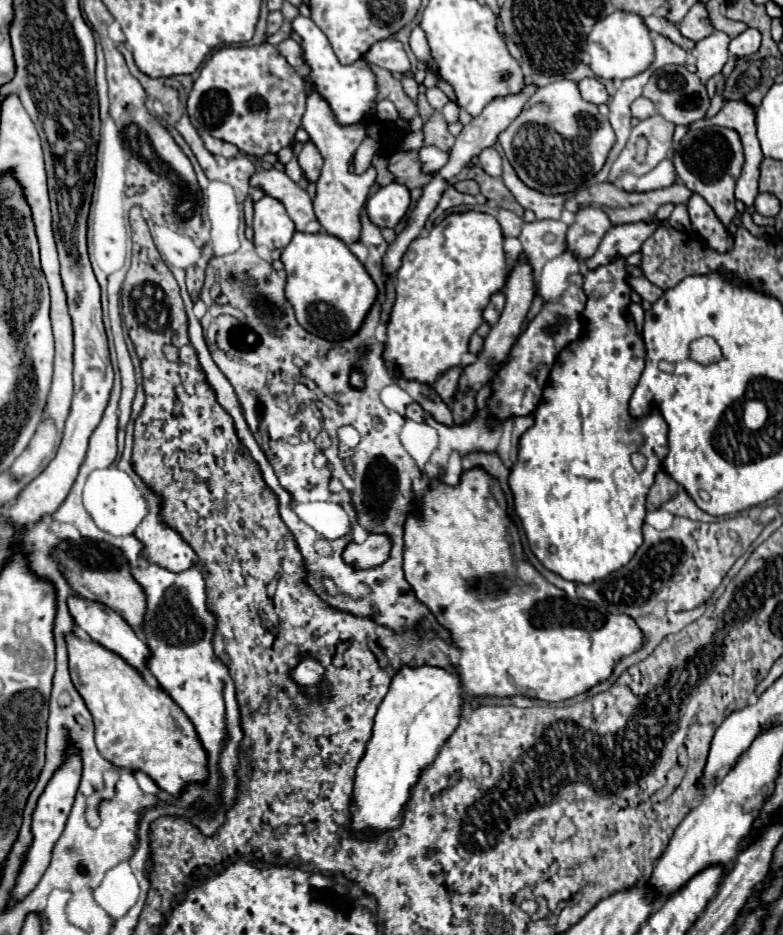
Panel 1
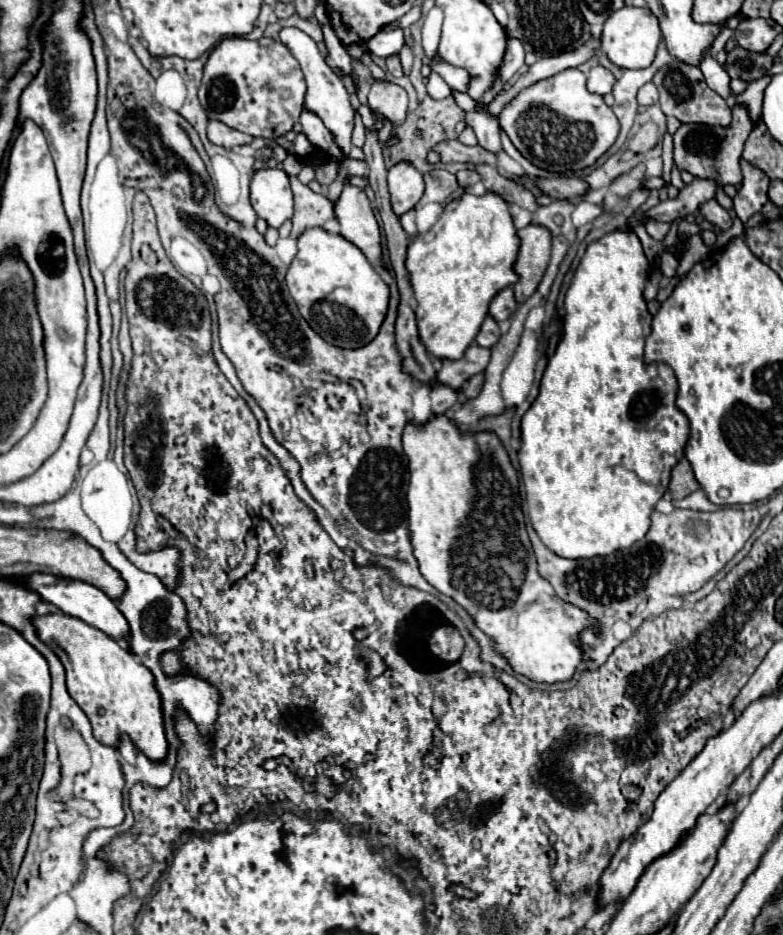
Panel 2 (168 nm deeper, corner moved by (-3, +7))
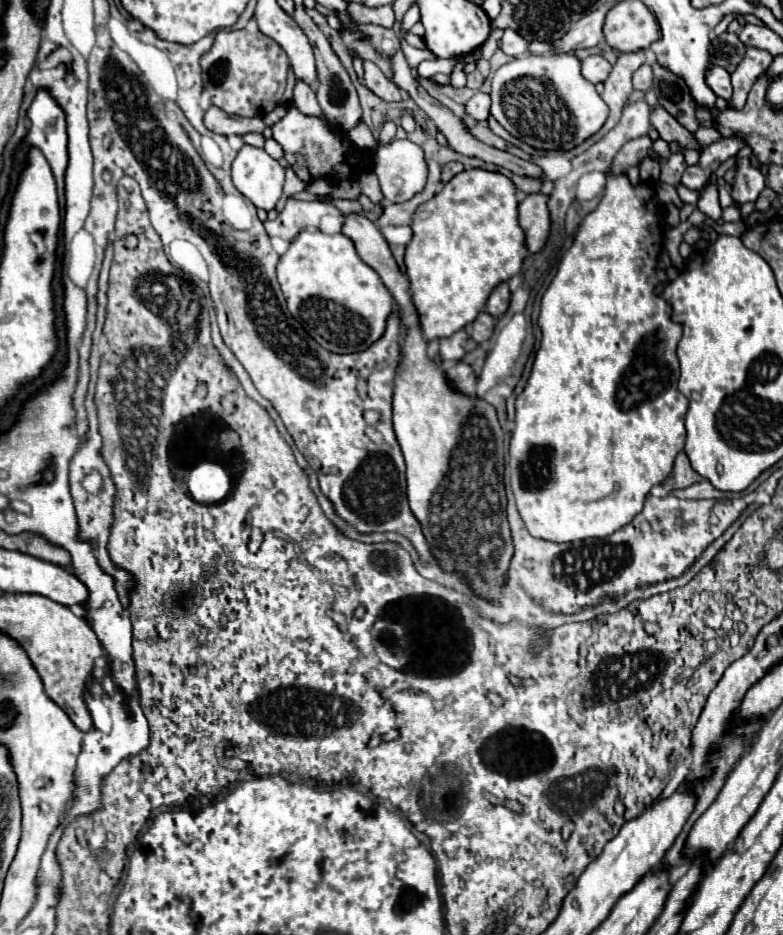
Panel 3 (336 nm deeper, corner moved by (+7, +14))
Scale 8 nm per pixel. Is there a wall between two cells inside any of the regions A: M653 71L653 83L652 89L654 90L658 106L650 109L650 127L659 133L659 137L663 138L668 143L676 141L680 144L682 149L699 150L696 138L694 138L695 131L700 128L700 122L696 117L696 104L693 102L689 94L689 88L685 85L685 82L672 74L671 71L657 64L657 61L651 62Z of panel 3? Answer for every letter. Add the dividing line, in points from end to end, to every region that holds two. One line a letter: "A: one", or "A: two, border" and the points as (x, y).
A: two, border (658, 106), (664, 107), (693, 135)

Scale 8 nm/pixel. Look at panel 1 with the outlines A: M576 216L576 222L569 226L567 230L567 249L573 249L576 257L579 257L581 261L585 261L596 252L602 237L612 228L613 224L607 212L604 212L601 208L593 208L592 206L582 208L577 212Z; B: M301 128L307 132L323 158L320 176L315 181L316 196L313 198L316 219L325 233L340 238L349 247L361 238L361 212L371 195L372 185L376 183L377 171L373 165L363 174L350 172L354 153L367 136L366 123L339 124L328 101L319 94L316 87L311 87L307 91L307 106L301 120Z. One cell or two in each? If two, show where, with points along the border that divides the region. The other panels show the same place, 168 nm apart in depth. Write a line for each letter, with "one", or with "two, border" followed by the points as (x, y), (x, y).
A: one
B: one

